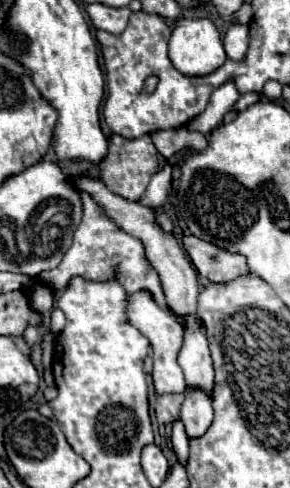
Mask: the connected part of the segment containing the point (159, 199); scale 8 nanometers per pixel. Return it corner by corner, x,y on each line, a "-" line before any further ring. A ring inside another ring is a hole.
166,164
164,168
160,168
160,170
154,174
154,178
150,180
144,196
140,198
142,204
152,206
150,202
156,202
156,208
164,206
166,194
168,194
168,186
170,186
170,172
172,172
172,166

